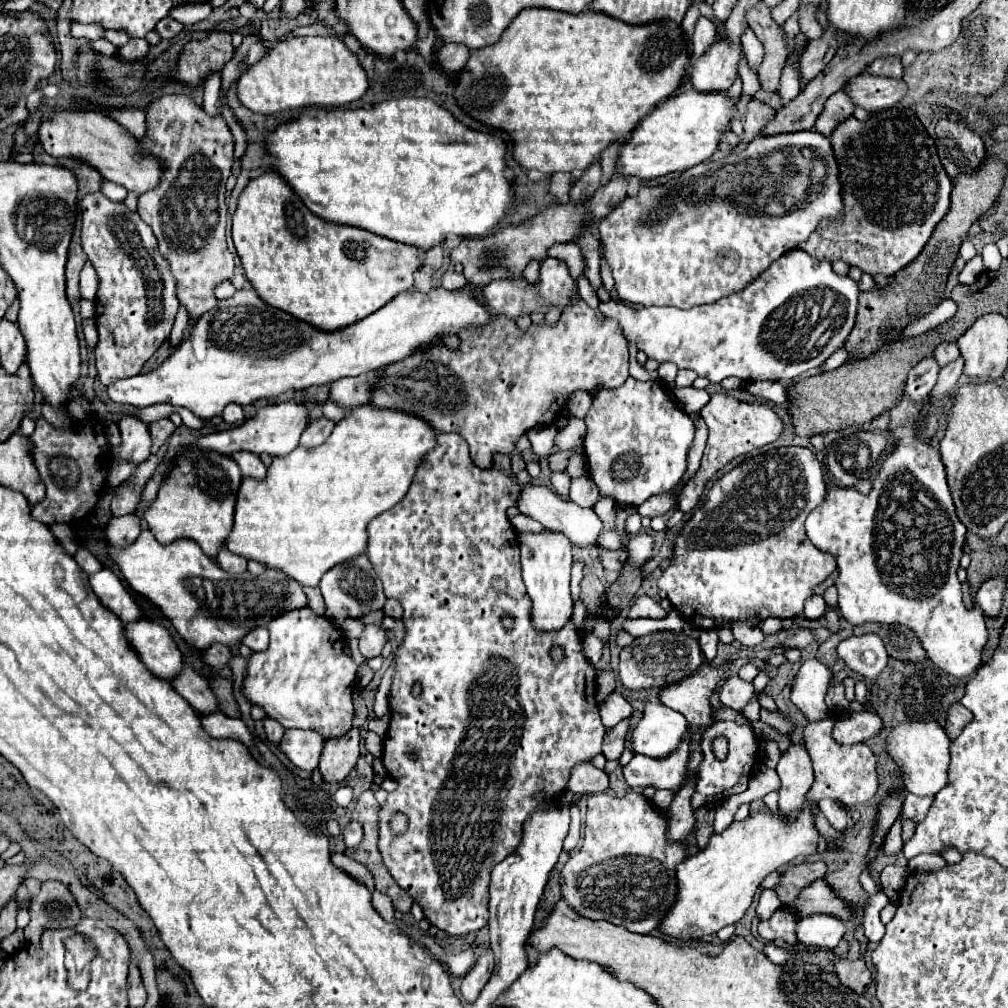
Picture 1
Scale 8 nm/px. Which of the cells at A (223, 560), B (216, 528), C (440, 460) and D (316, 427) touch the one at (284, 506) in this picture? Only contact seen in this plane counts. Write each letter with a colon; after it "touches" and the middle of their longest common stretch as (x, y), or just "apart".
A: touches (235, 552)
B: touches (234, 510)
C: touches (405, 493)
D: touches (321, 443)

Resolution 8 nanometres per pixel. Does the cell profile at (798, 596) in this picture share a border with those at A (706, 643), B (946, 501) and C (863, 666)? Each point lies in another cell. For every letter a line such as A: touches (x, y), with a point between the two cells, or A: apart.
A: touches (708, 627)
B: touches (809, 537)
C: apart

